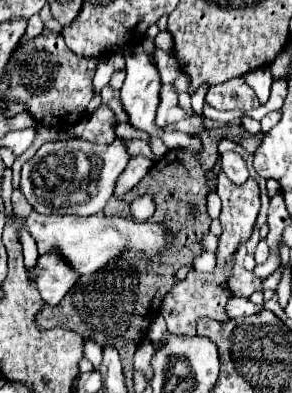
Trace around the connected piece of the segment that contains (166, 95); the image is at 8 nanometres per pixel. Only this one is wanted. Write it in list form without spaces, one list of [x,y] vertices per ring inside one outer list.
[[[163,85],[161,87],[161,105],[157,109],[157,119],[155,123],[159,127],[165,127],[169,123],[175,123],[183,117],[190,115],[190,112],[179,107],[179,95],[173,85]]]

